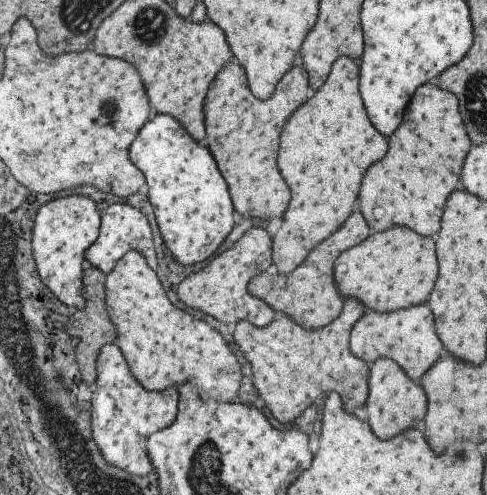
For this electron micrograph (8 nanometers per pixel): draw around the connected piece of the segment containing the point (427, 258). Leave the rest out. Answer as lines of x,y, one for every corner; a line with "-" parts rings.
393,226
385,232
371,234
357,246
341,252
333,268
333,278
341,296
353,296
373,310
391,312
407,308
423,302
431,292
437,276
433,248
435,244
431,238
417,236
409,228

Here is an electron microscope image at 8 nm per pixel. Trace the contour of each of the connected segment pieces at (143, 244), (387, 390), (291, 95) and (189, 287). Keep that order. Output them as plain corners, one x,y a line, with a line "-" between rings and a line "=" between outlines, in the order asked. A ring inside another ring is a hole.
110,204
100,215
99,236
85,250
84,259
106,275
112,271
117,260
129,250
140,252
146,263
155,268
157,257
155,256
152,232
147,217
127,204
=
378,358
371,364
371,372
368,374
369,390
367,390
367,424
371,426
373,434
381,440
391,438
399,434
405,428
415,428
417,422
423,420
427,400
425,392
405,376
405,372
389,358
=
235,62
225,64
209,84
205,94
205,128
209,126
205,130
207,146
219,172
223,172
223,178
227,180
233,210
239,216
257,216
267,220
281,216
287,208
289,188
275,166
277,138
287,116
305,100
307,72
301,66
293,66
285,72
267,100
253,98
245,84
243,70
=
253,226
231,248
221,252
213,260
209,260
209,264
205,264
199,272
187,276
177,287
178,299
185,306
201,310
203,314
224,324
237,324
240,320
246,320
255,328
263,328
275,318
275,314
265,302
261,302
259,298
253,298
247,292
247,287
253,276
263,272
269,264
271,264
269,234
263,228

